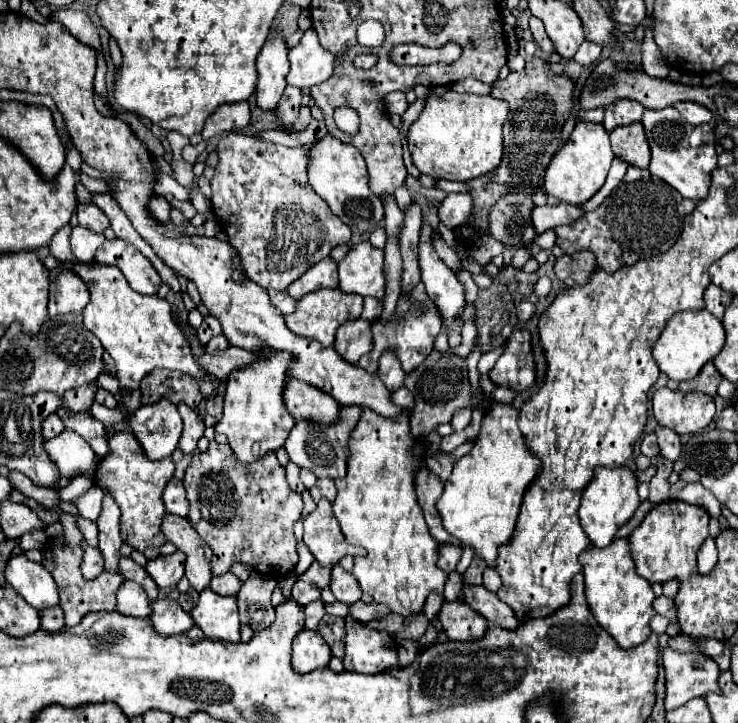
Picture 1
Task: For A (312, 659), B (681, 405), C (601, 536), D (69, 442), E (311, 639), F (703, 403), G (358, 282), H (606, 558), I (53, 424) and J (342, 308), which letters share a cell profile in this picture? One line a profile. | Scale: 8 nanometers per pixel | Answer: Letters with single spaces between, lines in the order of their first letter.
A E
B F
C
D
G
H
I
J

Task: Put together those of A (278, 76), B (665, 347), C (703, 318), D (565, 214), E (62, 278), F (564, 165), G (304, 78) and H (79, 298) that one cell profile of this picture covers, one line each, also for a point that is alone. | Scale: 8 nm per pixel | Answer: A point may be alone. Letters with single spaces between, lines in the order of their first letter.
A
B C
D
E H
F
G

